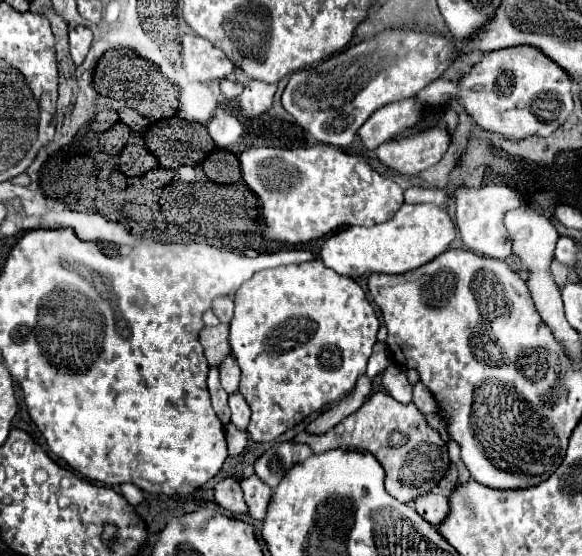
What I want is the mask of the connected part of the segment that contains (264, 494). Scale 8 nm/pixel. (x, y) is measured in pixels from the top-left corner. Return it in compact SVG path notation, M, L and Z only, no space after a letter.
M251 475L247 479L241 479L241 489L245 493L245 503L249 507L249 513L253 519L265 519L269 503L271 503L271 487L267 487L259 477Z

